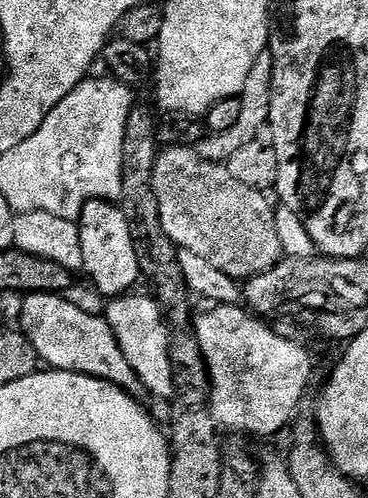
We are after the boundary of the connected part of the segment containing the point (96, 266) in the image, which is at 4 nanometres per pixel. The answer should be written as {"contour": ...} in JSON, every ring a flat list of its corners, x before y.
{"contour":[[89,202,84,204,78,217,80,252,84,252,82,270,90,282,109,300,133,291,140,282,140,271,136,260,136,248,132,244,132,232,128,232,128,220,124,220,121,205,113,202]]}

